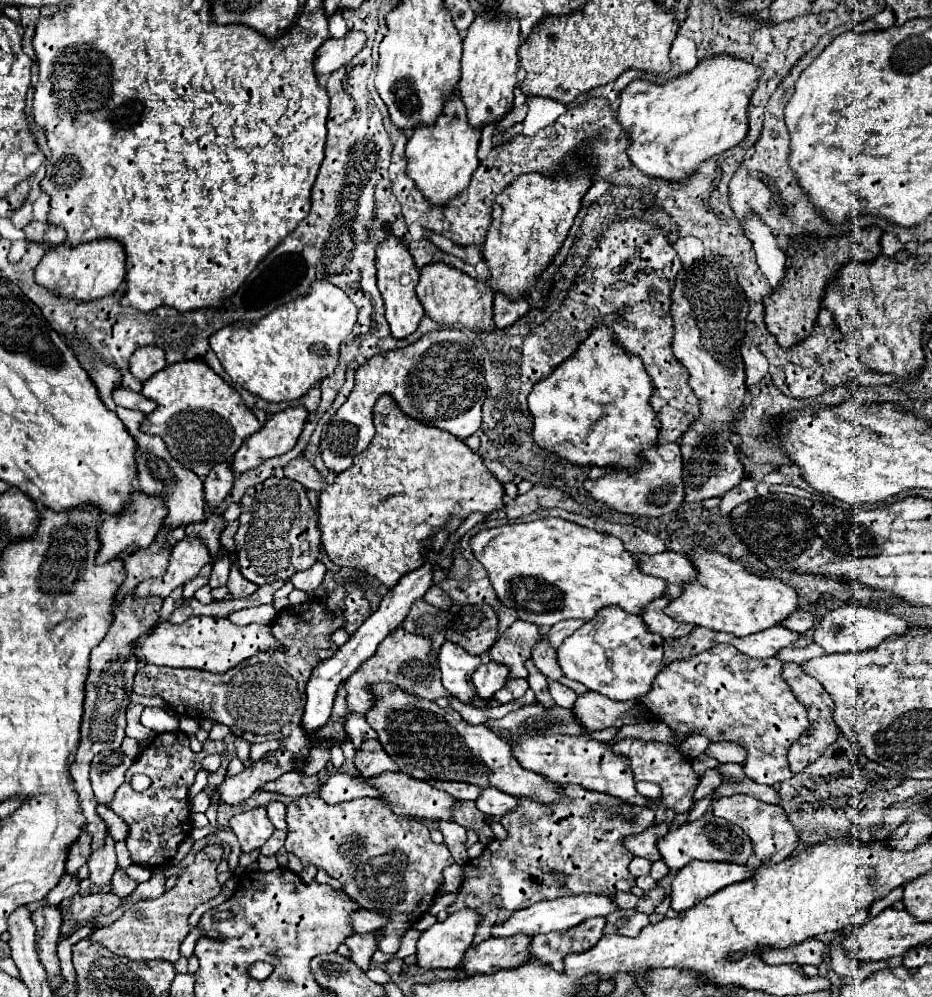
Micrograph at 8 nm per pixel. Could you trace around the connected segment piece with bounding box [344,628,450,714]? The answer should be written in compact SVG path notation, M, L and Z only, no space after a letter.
M396 628L392 630L384 642L378 644L376 648L376 654L370 656L362 666L360 670L356 670L346 682L346 702L348 702L348 710L350 712L360 712L360 714L366 714L368 708L372 708L372 690L370 686L376 684L376 682L392 682L396 684L398 688L404 688L406 686L416 686L416 692L418 696L426 698L426 700L438 700L438 698L448 698L450 694L446 692L446 688L442 686L440 678L438 678L438 664L436 664L436 656L432 652L432 642L424 636L416 636L416 634L410 634L402 628Z

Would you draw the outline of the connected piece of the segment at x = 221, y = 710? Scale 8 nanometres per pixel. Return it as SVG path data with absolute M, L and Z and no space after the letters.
M310 600L278 612L272 624L272 634L282 642L286 648L284 652L272 650L256 654L224 674L156 668L146 664L136 672L132 688L140 696L160 696L168 708L180 716L222 722L234 736L240 738L276 736L282 748L304 756L310 748L310 738L300 728L306 704L304 690L316 664L338 650L338 646L330 640L330 634L340 628L340 618L332 620L332 616L324 616L324 600Z

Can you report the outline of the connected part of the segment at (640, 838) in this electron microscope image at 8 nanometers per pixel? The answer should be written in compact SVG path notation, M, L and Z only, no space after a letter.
M668 809L666 815L666 820L662 824L654 824L652 828L646 828L640 834L630 834L630 836L624 838L624 846L626 846L626 850L632 856L640 856L640 858L646 858L650 862L660 860L660 852L656 848L656 840L660 836L664 836L664 832L670 828L670 824L674 822L676 813L674 810Z

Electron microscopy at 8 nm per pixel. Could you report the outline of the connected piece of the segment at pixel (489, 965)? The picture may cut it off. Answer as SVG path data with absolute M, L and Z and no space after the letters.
M526 936L488 938L468 948L460 966L468 976L512 970L528 960L528 944L530 940Z

